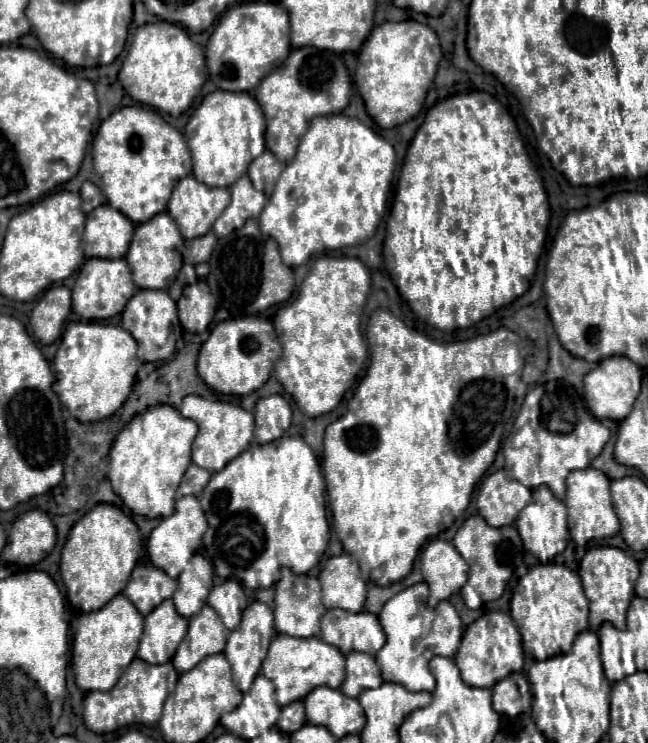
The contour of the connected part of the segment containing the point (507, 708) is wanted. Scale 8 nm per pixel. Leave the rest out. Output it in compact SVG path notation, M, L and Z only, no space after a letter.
M508 675L492 687L492 707L498 715L512 717L530 711L530 701L520 693L516 677L520 675Z

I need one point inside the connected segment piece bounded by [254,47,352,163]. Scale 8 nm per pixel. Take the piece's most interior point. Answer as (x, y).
(310, 82)

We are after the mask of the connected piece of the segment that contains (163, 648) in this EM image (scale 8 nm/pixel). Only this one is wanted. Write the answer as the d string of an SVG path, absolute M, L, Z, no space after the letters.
M166 599L144 621L138 657L146 663L168 663L186 635L188 619L176 613L172 599Z

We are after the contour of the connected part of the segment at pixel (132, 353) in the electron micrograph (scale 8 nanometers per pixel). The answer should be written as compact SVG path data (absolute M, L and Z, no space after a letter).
M70 323L62 335L62 343L54 357L54 391L60 403L78 421L100 421L110 417L128 399L140 361L136 357L136 341L118 325L104 323Z

